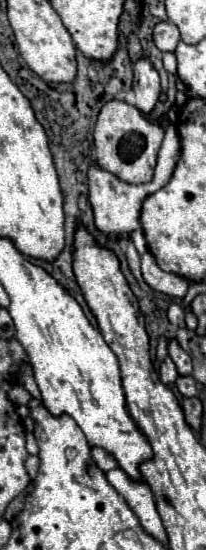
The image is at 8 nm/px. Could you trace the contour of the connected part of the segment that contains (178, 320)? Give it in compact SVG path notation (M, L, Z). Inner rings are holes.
M170 303L168 307L168 321L176 327L186 327L184 323L184 309L178 303Z

